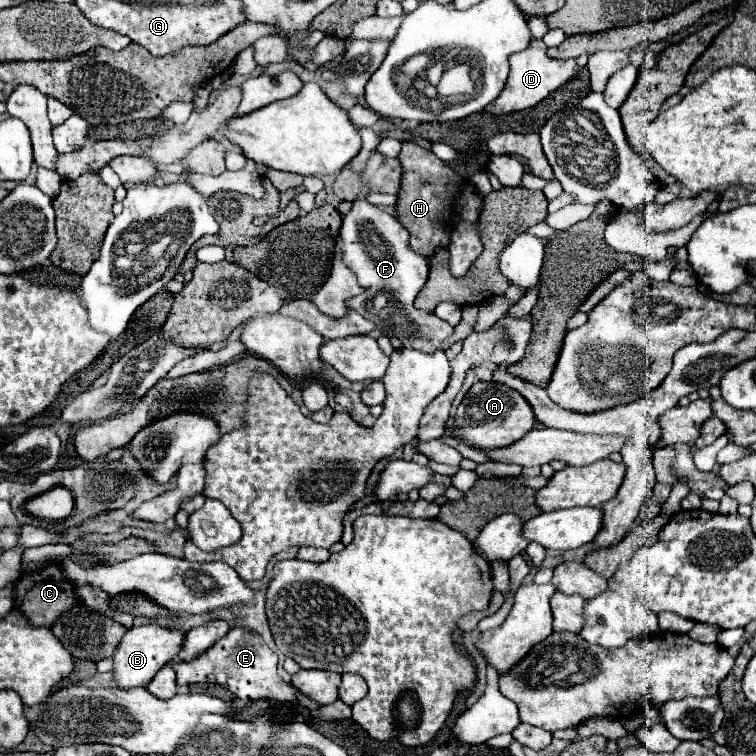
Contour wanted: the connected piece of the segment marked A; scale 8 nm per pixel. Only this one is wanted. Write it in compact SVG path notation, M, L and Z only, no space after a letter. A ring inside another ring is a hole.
M477 381L461 401L453 429L459 431L463 439L473 447L497 449L519 441L535 427L535 421L537 419L531 405L515 389L495 381Z

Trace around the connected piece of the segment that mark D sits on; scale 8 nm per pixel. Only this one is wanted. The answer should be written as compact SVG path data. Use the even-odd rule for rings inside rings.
M535 39L527 51L515 53L511 55L511 73L507 79L505 89L501 91L501 95L487 105L483 111L485 113L493 113L493 115L505 115L505 113L513 113L513 111L523 111L529 107L535 107L539 101L543 101L549 93L553 93L557 87L561 87L563 83L567 83L575 73L577 73L577 63L575 59L551 59L547 57L547 47L541 39Z

